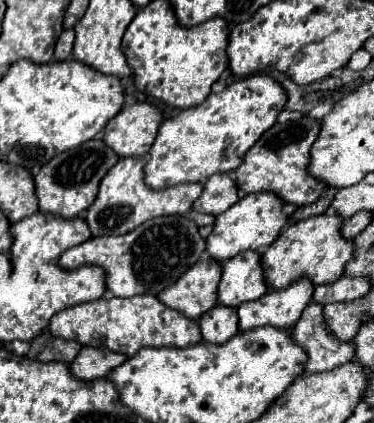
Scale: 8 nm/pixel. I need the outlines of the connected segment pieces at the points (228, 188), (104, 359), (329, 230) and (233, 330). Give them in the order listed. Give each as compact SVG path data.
M222 174L222 176L212 176L204 184L204 190L192 208L202 214L218 216L226 212L236 200L238 200L238 188L234 188L232 176Z
M82 348L80 354L70 362L70 372L78 380L98 380L108 372L126 362L126 356L118 352L106 352L100 348Z
M336 214L330 216L312 216L302 222L290 224L276 242L262 254L260 266L264 272L264 282L270 290L284 290L290 284L308 278L314 286L332 284L342 276L344 264L352 256L352 242L340 236L342 218Z
M218 304L198 318L198 326L204 342L224 344L226 340L238 334L236 308L222 308Z

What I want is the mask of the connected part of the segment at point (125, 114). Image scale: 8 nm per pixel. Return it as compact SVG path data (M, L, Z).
M152 104L126 106L106 124L102 142L120 158L146 156L154 144L160 122L162 114Z

